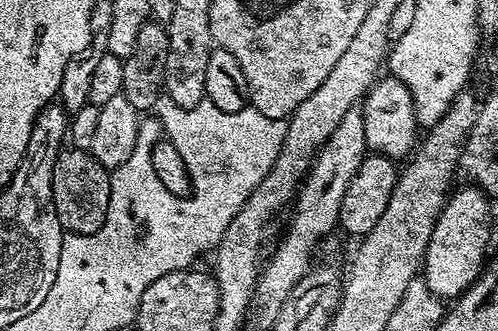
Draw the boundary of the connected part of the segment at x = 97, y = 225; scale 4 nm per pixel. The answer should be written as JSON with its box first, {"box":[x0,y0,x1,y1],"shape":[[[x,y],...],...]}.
{"box":[51,147,111,236],"shape":[[[62,147],[61,153],[55,158],[51,190],[53,214],[59,218],[66,233],[86,236],[100,230],[109,209],[111,172],[94,158],[92,152],[84,148]]]}

